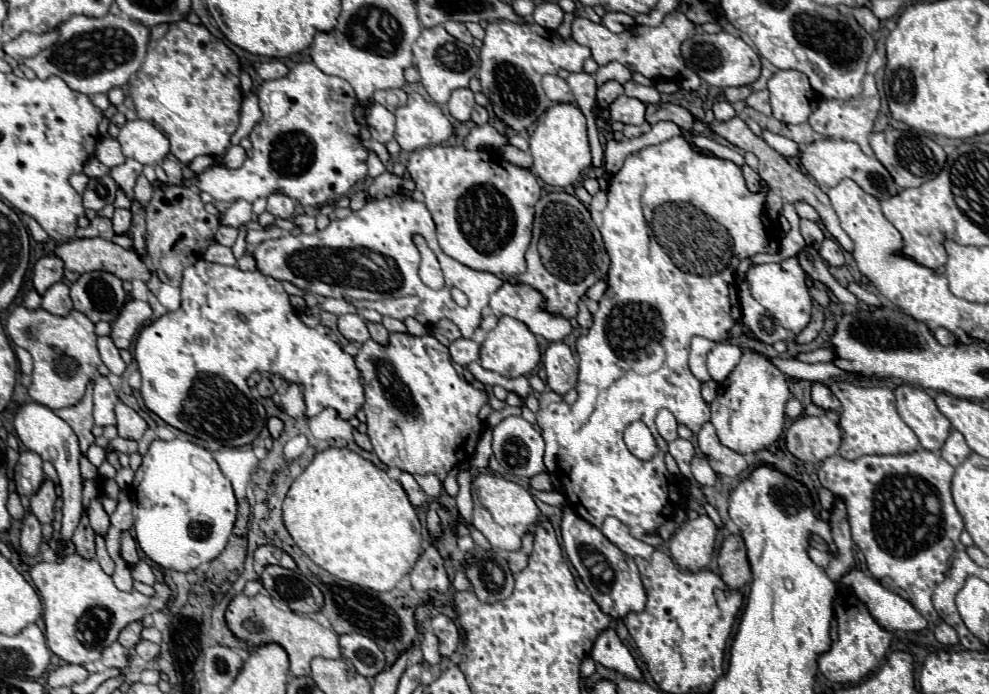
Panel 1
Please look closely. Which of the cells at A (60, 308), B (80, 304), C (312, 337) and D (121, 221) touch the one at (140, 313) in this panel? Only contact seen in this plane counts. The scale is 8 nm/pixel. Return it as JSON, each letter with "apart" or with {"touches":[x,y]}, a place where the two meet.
{"A":"apart","B":{"touches":[120,311]},"C":{"touches":[140,330]},"D":"apart"}

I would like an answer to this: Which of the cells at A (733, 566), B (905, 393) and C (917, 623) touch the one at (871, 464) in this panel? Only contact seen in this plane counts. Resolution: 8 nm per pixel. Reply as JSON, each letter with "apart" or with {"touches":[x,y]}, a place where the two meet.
{"A":"apart","B":{"touches":[930,451]},"C":{"touches":[901,596]}}

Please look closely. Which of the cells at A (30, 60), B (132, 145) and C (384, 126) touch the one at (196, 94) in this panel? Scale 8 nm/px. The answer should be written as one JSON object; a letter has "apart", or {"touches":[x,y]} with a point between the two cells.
{"A":{"touches":[141,63]},"B":{"touches":[158,129]},"C":"apart"}

